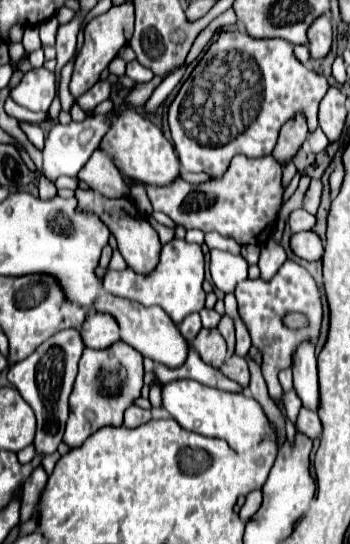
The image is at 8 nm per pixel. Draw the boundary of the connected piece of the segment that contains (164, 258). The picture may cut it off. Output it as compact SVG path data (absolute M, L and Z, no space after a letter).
M171 240L161 248L157 266L147 274L139 274L135 270L123 270L123 272L109 270L109 260L111 260L111 248L107 246L99 262L99 266L107 270L105 276L101 278L101 284L105 292L117 298L133 300L143 306L161 306L175 324L181 324L181 320L187 314L199 312L205 306L205 290L201 286L205 270L203 270L203 252L199 244L189 244L185 240Z

